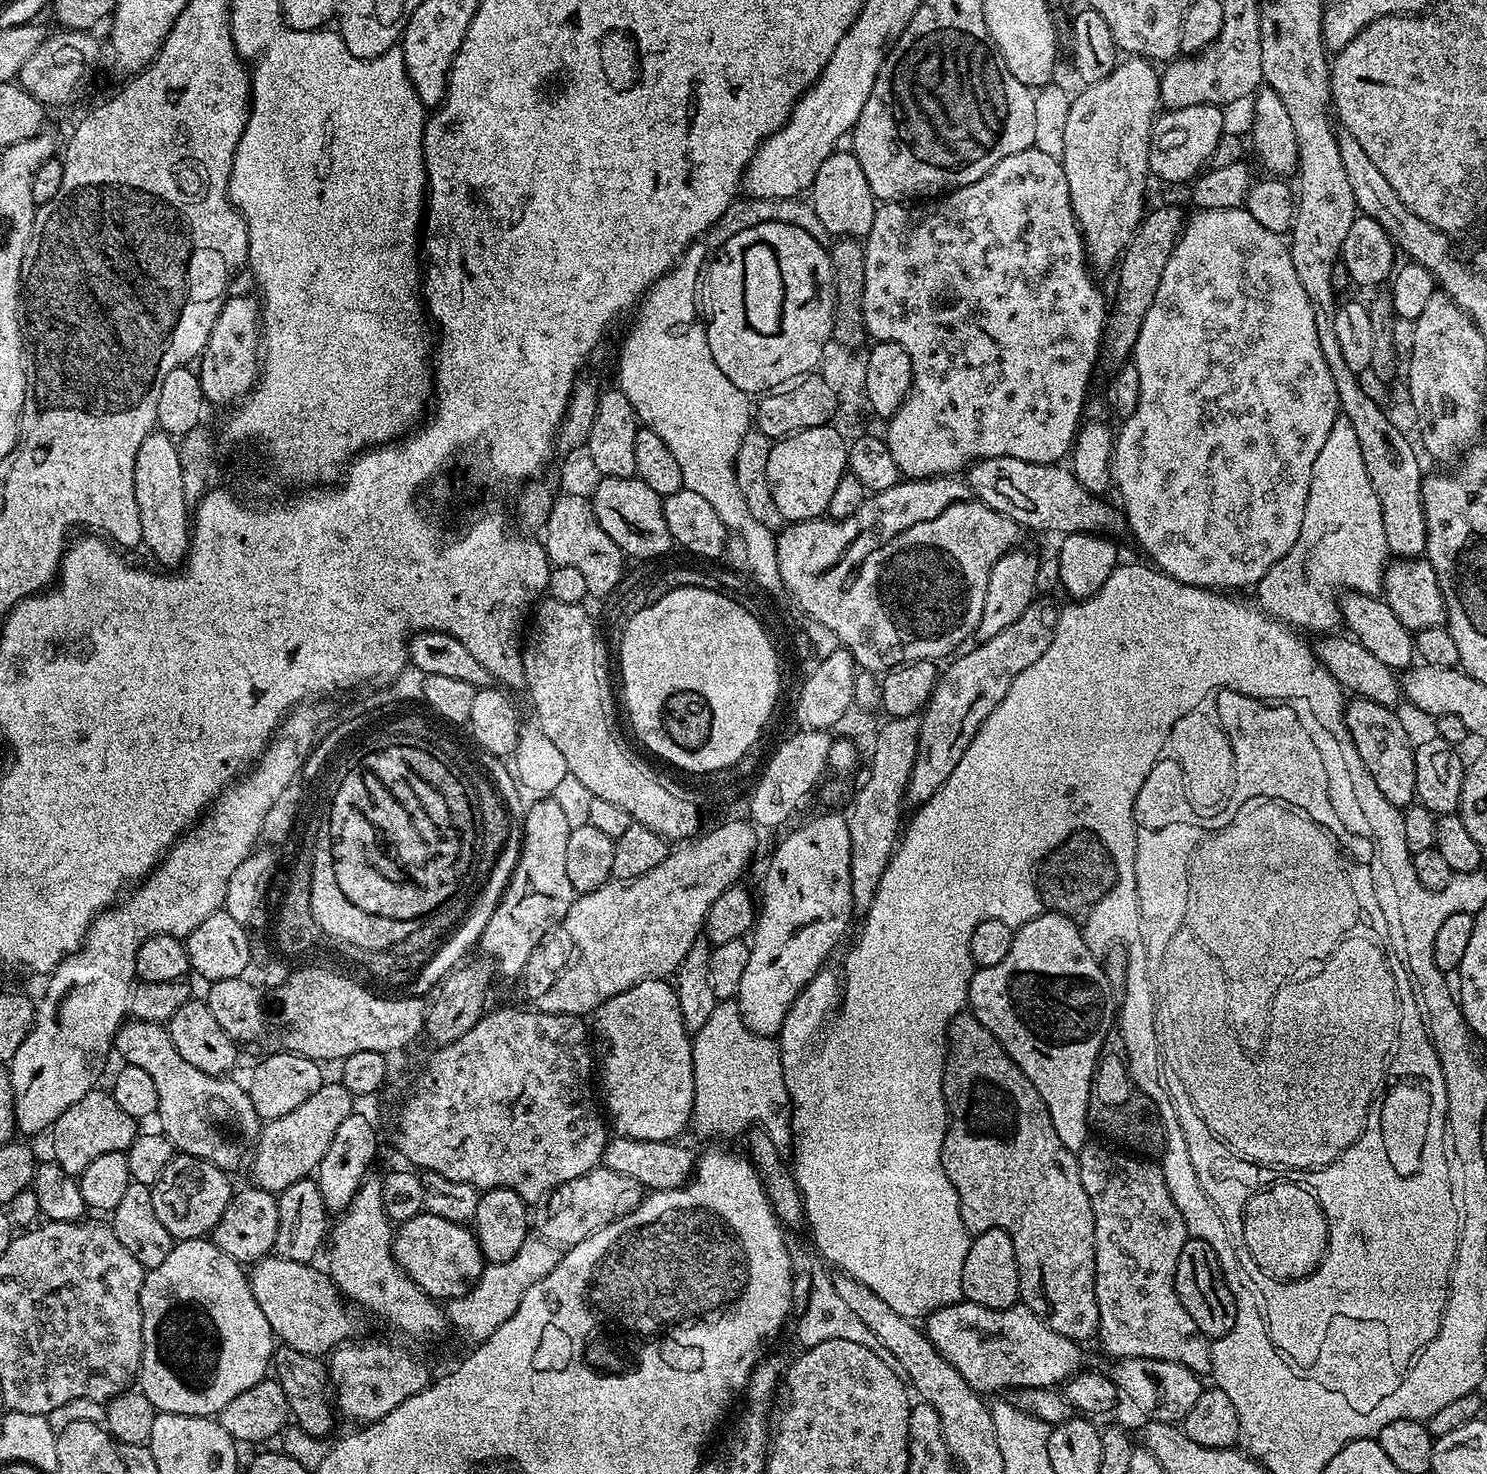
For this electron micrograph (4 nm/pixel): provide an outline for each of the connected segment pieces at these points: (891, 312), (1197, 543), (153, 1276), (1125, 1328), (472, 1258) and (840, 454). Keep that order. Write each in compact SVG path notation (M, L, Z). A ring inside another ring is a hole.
M1033 146L1018 154L1010 154L1010 158L1002 158L994 170L982 174L976 182L949 191L945 196L948 196L945 200L936 200L933 204L917 203L916 212L904 202L881 203L874 214L874 226L870 226L862 240L866 258L866 284L862 286L865 333L876 342L898 342L898 346L910 354L912 363L912 391L904 399L902 407L887 421L886 439L890 455L897 463L901 477L910 480L951 477L963 473L978 460L999 456L1022 458L1022 462L1035 464L1060 464L1063 456L1065 459L1071 453L1085 415L1084 395L1096 368L1096 356L1098 360L1102 352L1106 327L1106 300L1104 304L1103 294L1092 281L1084 238L1070 206L1070 186L1066 186L1064 165Z
M1247 207L1227 208L1226 210L1210 210L1209 212L1200 210L1195 213L1197 216L1185 223L1179 238L1176 240L1170 262L1166 262L1166 270L1162 270L1162 278L1158 282L1158 294L1154 294L1154 302L1150 302L1150 310L1146 310L1146 318L1142 318L1142 330L1138 330L1138 342L1134 353L1134 363L1138 370L1138 410L1130 414L1128 420L1119 425L1114 436L1114 447L1112 450L1112 470L1114 473L1115 487L1120 487L1120 500L1122 511L1127 527L1130 532L1136 535L1136 540L1140 543L1140 548L1145 552L1147 559L1151 561L1160 571L1165 572L1170 578L1174 578L1183 584L1198 586L1205 590L1236 590L1232 588L1251 589L1263 578L1266 570L1274 566L1281 558L1287 554L1298 542L1300 531L1302 530L1302 518L1306 514L1306 498L1310 498L1310 482L1312 481L1312 471L1314 461L1326 446L1326 437L1330 435L1330 426L1338 419L1338 405L1336 403L1336 391L1334 390L1334 378L1330 378L1330 366L1326 366L1326 358L1322 358L1322 346L1318 346L1318 330L1314 327L1314 310L1310 306L1310 298L1306 298L1306 290L1302 290L1302 282L1298 282L1298 273L1294 270L1294 262L1288 253L1289 245L1285 237L1279 232L1266 230L1254 214L1248 212Z
M211 1239L182 1240L173 1243L169 1256L162 1261L162 1266L147 1269L144 1285L142 1286L142 1362L138 1377L139 1391L155 1406L157 1413L190 1414L191 1416L215 1417L226 1406L226 1402L238 1398L242 1390L250 1390L258 1381L269 1375L270 1365L274 1360L274 1337L270 1322L266 1322L266 1314L262 1314L262 1306L258 1306L256 1296L252 1292L252 1282L249 1273L241 1264L234 1262L230 1254L222 1254L218 1246L214 1246Z
M1089 1142L1078 1153L1082 1186L1086 1186L1086 1194L1094 1210L1096 1297L1100 1319L1098 1340L1104 1343L1112 1358L1141 1356L1178 1362L1197 1370L1211 1369L1211 1343L1198 1330L1194 1318L1186 1314L1186 1306L1182 1306L1176 1289L1178 1254L1182 1254L1182 1246L1190 1238L1186 1222L1182 1222L1182 1214L1178 1214L1174 1198L1170 1198L1170 1190L1166 1190L1166 1178L1162 1178L1159 1163L1152 1158L1141 1158L1112 1148Z
M429 1212L403 1221L392 1237L392 1256L408 1277L437 1302L466 1295L486 1267L475 1231L468 1224L455 1224Z
M828 424L785 436L771 445L764 460L764 476L772 491L772 504L784 522L818 520L827 513L830 497L842 474L848 471L848 444L838 430Z

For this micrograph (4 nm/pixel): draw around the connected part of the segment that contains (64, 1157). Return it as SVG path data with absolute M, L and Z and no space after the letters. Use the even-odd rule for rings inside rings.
M93 1090L78 1098L78 1102L74 1102L74 1106L66 1110L66 1114L59 1116L50 1129L55 1163L60 1164L62 1170L66 1170L66 1174L71 1176L79 1177L80 1172L86 1170L86 1166L90 1166L90 1162L94 1162L94 1158L102 1154L127 1153L138 1135L138 1121L118 1107L111 1091L100 1091Z

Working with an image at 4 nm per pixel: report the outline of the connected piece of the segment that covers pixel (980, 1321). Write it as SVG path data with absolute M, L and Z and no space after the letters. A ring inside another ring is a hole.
M1023 1302L1012 1308L951 1304L929 1312L926 1323L926 1335L932 1345L981 1394L1000 1392L1003 1388L1056 1388L1085 1367L1080 1349L1083 1347L1062 1334L1054 1334Z

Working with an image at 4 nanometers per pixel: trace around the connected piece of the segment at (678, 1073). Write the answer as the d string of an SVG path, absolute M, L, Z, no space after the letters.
M667 979L643 980L640 984L635 984L630 990L602 1002L594 1013L596 1028L594 1024L594 1044L598 1049L598 1084L604 1087L602 1092L602 1104L606 1109L607 1119L610 1121L610 1128L616 1136L625 1136L631 1140L641 1140L642 1142L662 1142L663 1140L675 1141L676 1136L685 1127L689 1127L692 1118L692 1107L694 1106L694 1070L692 1069L692 1042L689 1033L684 1031L682 1014L678 1006L675 987Z

